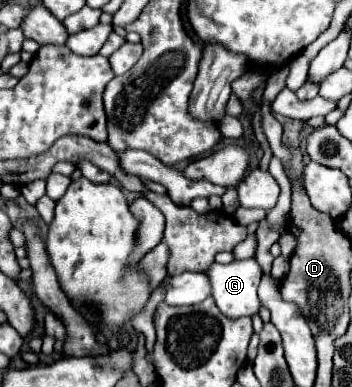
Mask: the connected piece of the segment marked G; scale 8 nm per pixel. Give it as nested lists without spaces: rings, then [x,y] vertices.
[[[255,258],[233,260],[231,264],[213,264],[209,268],[213,284],[213,300],[219,310],[229,318],[255,316],[261,308],[257,298],[257,286],[263,276]]]

